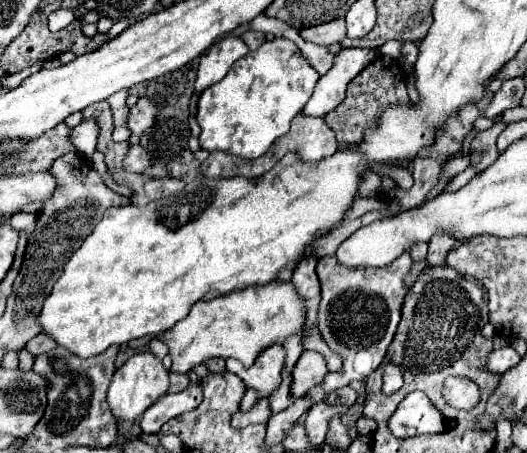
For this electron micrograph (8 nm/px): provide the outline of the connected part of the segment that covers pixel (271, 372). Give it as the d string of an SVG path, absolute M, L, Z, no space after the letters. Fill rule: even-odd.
M269 345L261 351L255 363L247 369L237 359L227 359L227 369L241 377L247 387L259 391L259 397L269 397L269 393L281 383L281 369L285 363L285 349L281 345Z

